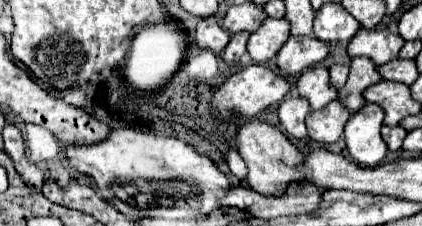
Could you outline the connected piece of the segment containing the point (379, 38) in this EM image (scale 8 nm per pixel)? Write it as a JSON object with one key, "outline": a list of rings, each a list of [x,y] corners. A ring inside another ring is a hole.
{"outline":[[[361,28],[353,40],[347,46],[349,56],[369,56],[377,66],[393,60],[399,56],[399,50],[403,48],[405,40],[391,32],[389,28],[381,30],[365,30]]]}

